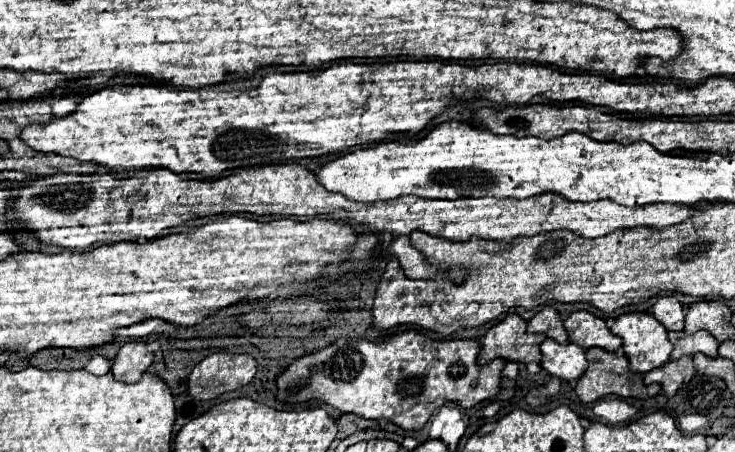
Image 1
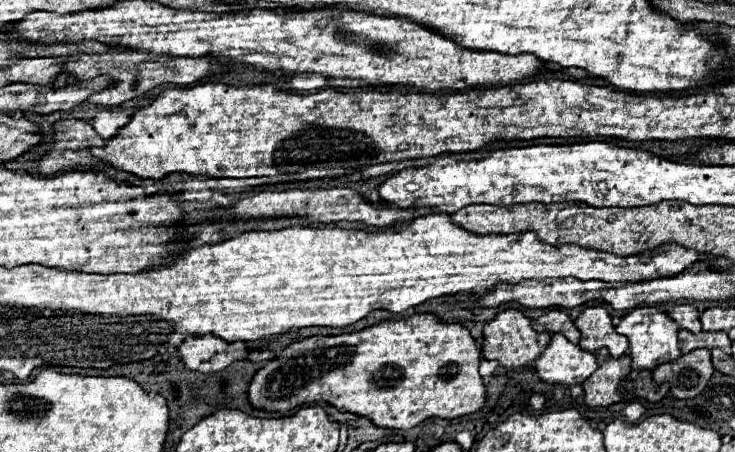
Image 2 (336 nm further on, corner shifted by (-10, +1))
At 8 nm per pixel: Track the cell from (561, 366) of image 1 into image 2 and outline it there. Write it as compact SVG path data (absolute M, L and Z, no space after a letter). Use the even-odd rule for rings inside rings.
M553 335L545 351L535 361L535 371L545 383L579 385L597 369L593 353L573 345L563 335Z

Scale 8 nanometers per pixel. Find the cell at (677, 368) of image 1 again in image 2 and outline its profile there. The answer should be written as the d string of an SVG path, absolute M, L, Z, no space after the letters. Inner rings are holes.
M695 349L675 361L657 365L657 369L653 371L653 379L657 383L669 381L673 397L691 399L707 387L713 371L715 367L711 363L711 351Z

